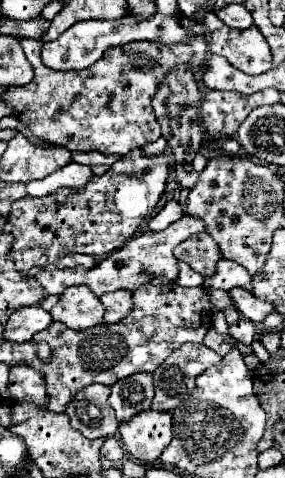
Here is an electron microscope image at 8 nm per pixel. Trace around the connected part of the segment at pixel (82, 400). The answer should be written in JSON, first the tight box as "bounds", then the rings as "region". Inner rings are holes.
{"bounds":[66,384,118,438],"region":[[[104,384],[84,386],[66,406],[72,428],[82,432],[86,438],[106,438],[118,430],[118,420],[108,404],[110,388]]]}

